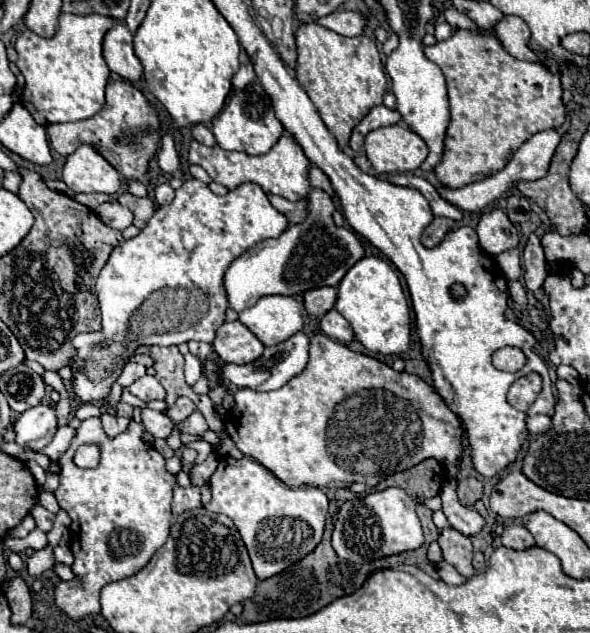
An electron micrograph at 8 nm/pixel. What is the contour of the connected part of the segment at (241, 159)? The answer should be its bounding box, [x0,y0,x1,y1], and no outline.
[189,135,313,201]

